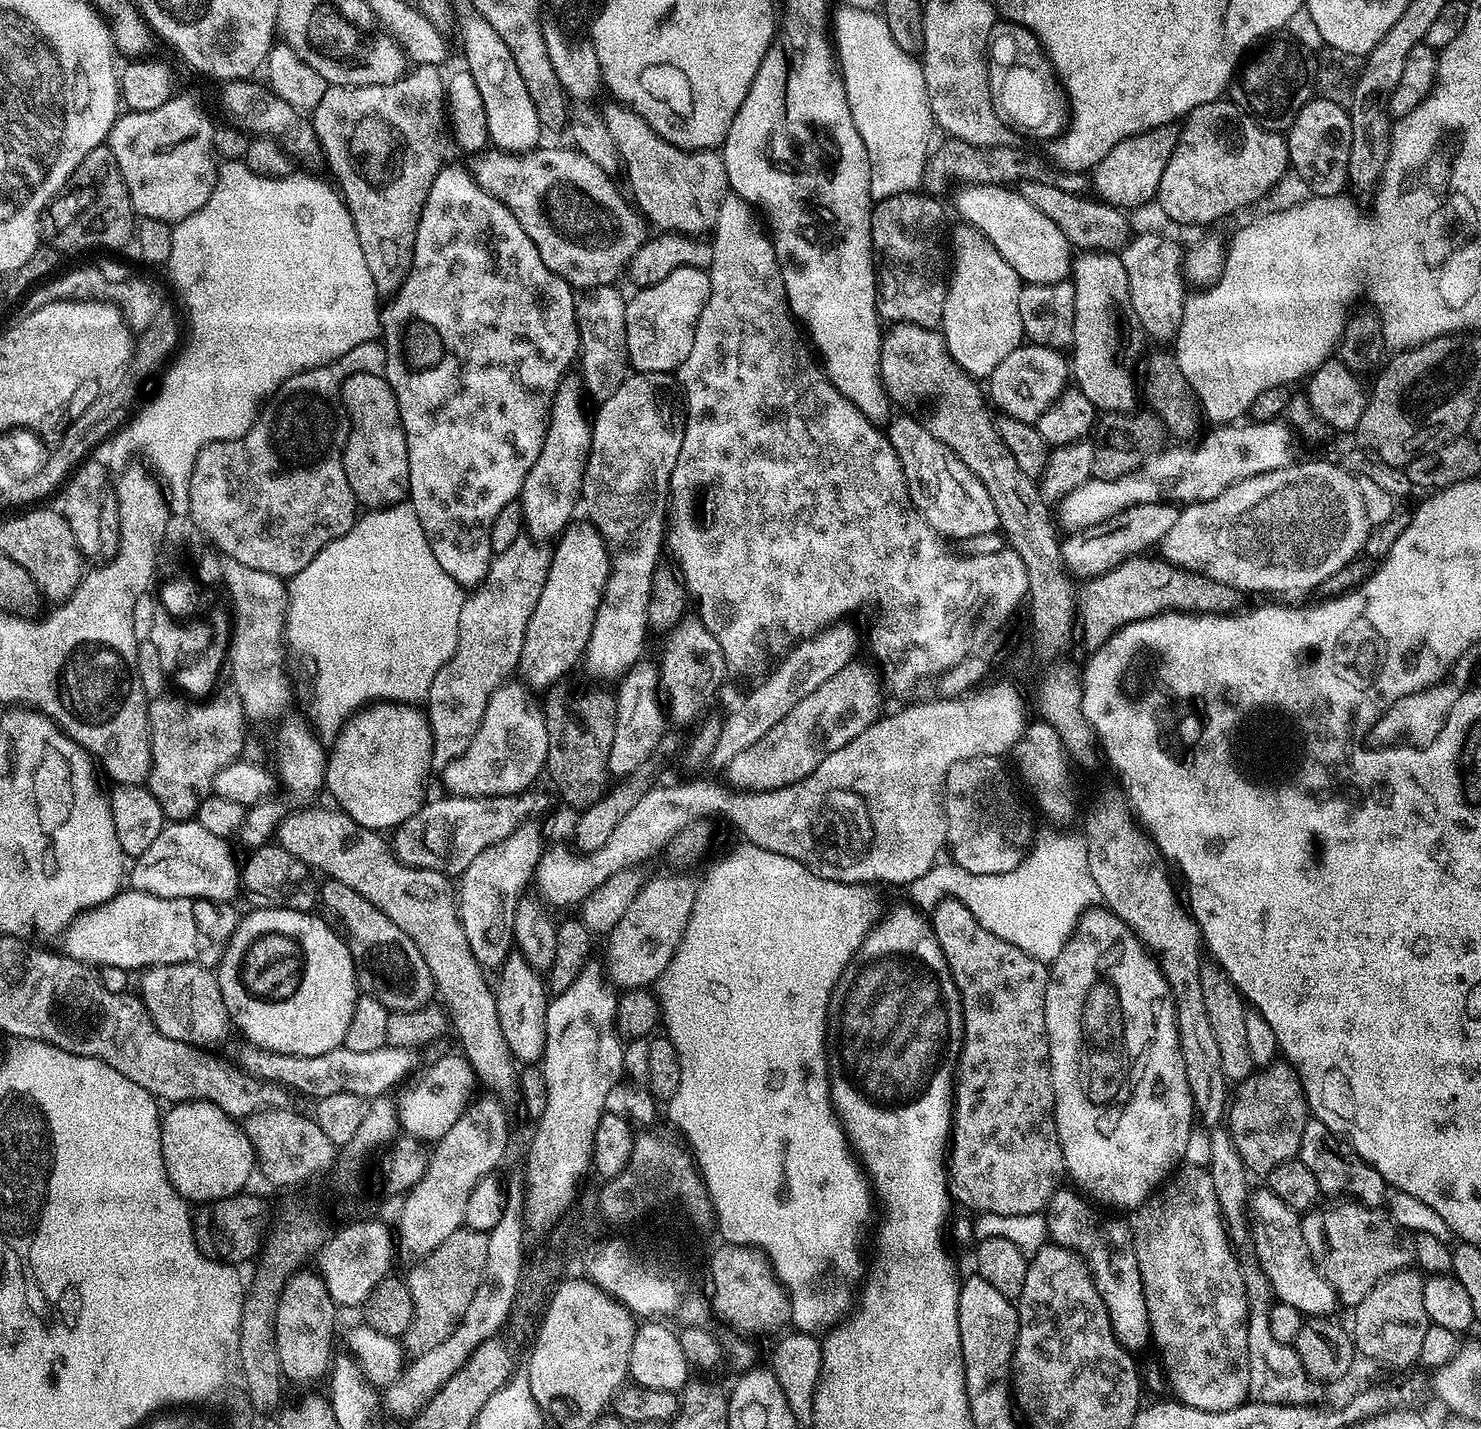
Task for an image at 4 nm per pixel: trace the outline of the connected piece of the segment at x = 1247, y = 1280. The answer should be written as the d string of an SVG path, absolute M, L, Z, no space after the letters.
M1255 1259L1241 1263L1242 1282L1248 1299L1248 1333L1246 1346L1250 1358L1250 1386L1248 1395L1258 1404L1320 1404L1325 1385L1308 1373L1299 1352L1290 1344L1278 1342L1270 1330L1268 1310L1273 1303L1272 1286Z

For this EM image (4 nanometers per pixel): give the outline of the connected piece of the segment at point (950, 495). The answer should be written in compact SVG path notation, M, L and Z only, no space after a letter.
M900 415L887 425L886 435L900 459L912 505L923 514L929 526L952 542L963 542L966 538L974 538L974 534L997 531L1000 527L998 510L994 510L986 486L982 486L970 466L966 466L950 446L934 438L915 415Z

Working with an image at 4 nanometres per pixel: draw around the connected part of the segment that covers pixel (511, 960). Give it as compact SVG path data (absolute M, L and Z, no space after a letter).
M513 950L498 969L494 993L497 1004L498 1022L501 1023L502 1034L509 1044L513 1057L520 1062L536 1062L544 1055L546 1042L546 1010L550 993L546 980L537 969L532 968L523 953Z

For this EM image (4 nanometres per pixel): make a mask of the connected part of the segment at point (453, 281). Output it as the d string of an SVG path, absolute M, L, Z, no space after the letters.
M449 163L447 166L440 169L440 173L436 175L434 182L430 186L430 194L426 194L426 202L422 206L422 214L418 222L418 234L414 238L414 258L412 259L412 265L406 274L406 278L402 282L402 286L391 299L383 305L380 313L380 330L382 333L382 343L388 355L383 377L394 390L396 401L398 402L398 414L402 418L402 430L406 434L406 454L410 462L407 499L410 501L412 509L418 514L418 520L422 522L422 528L426 534L426 538L430 542L430 548L434 550L434 556L438 558L438 564L442 566L442 570L446 570L446 572L460 584L461 588L471 590L484 581L486 574L490 570L490 562L494 555L492 547L490 546L490 534L494 530L494 518L498 518L498 513L510 502L514 502L518 499L526 476L529 474L531 467L534 466L534 462L537 461L538 456L542 454L543 442L546 440L548 424L551 421L551 408L555 402L555 394L565 383L564 375L567 374L568 367L570 367L571 364L573 367L573 365L577 363L580 339L578 338L578 326L576 325L577 293L574 291L572 285L566 283L558 274L551 272L546 266L546 262L542 262L542 254L538 254L538 246L534 246L534 242L530 242L530 234L526 234L526 230L522 230L522 225L518 222L518 218L514 218L514 214L510 214L508 207L498 198L494 198L489 194L489 192L476 181L475 176L472 175L467 167L459 168L458 165L451 164L452 163Z

